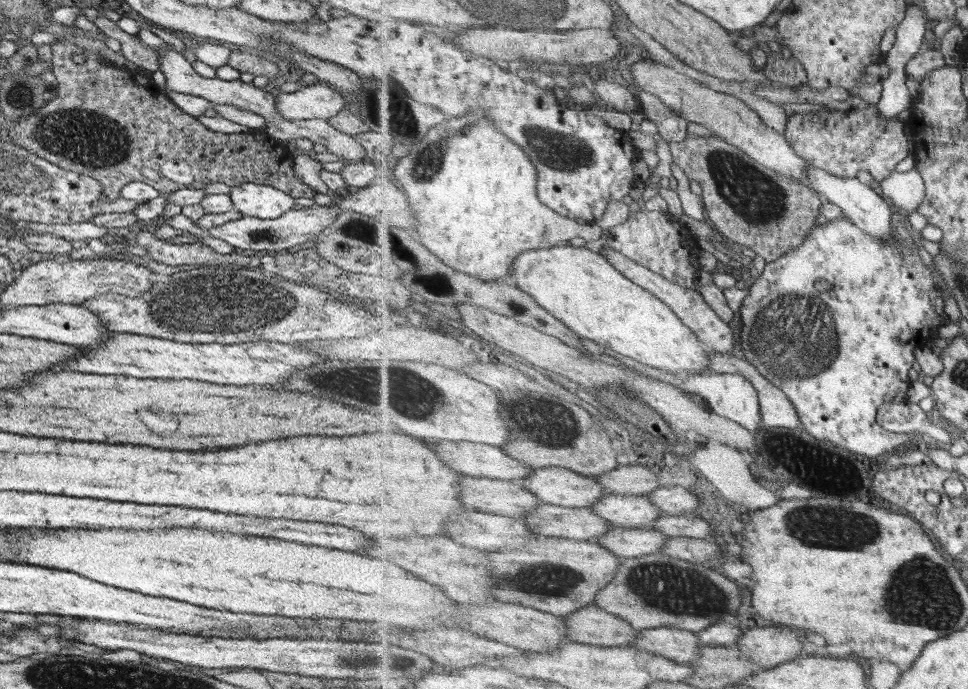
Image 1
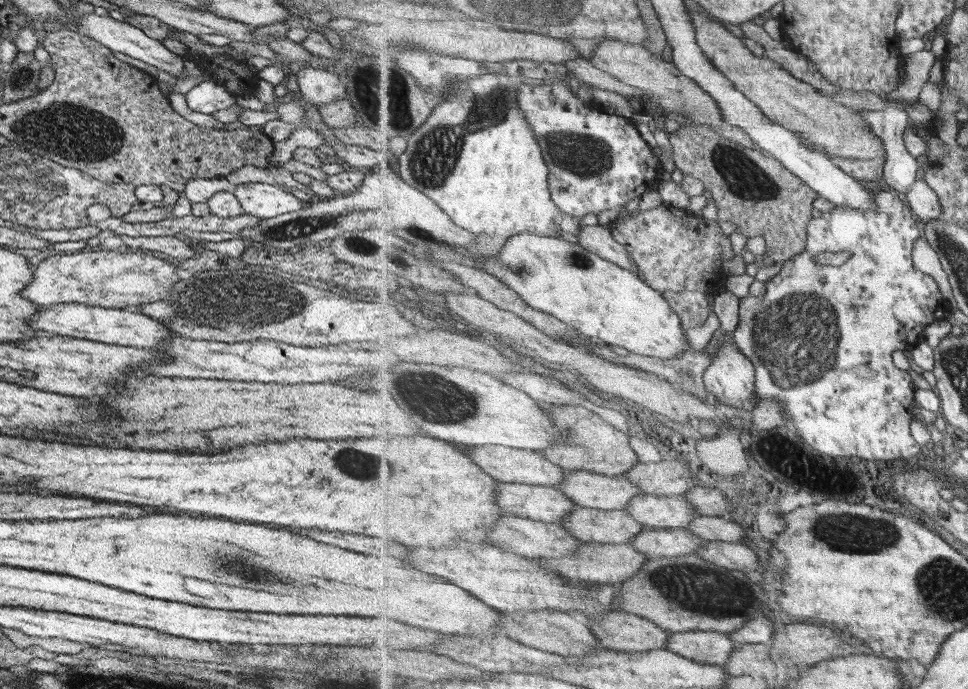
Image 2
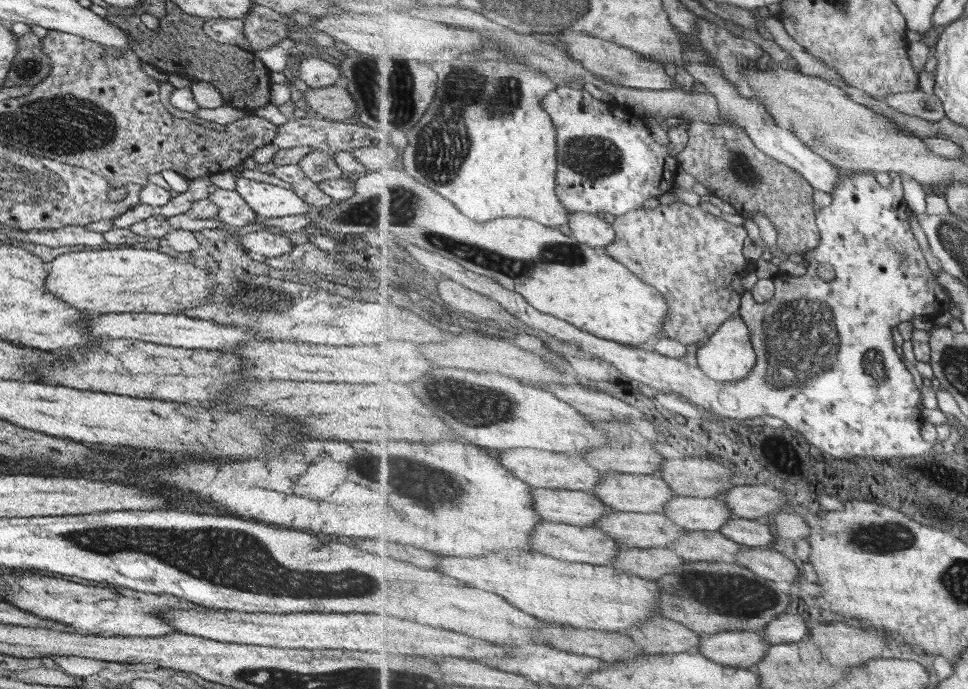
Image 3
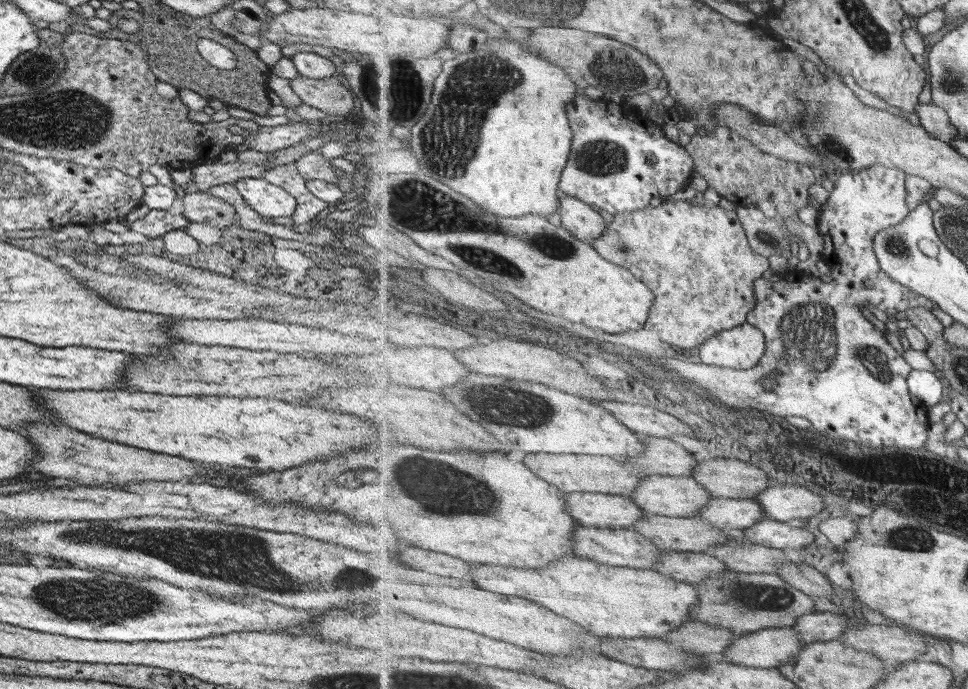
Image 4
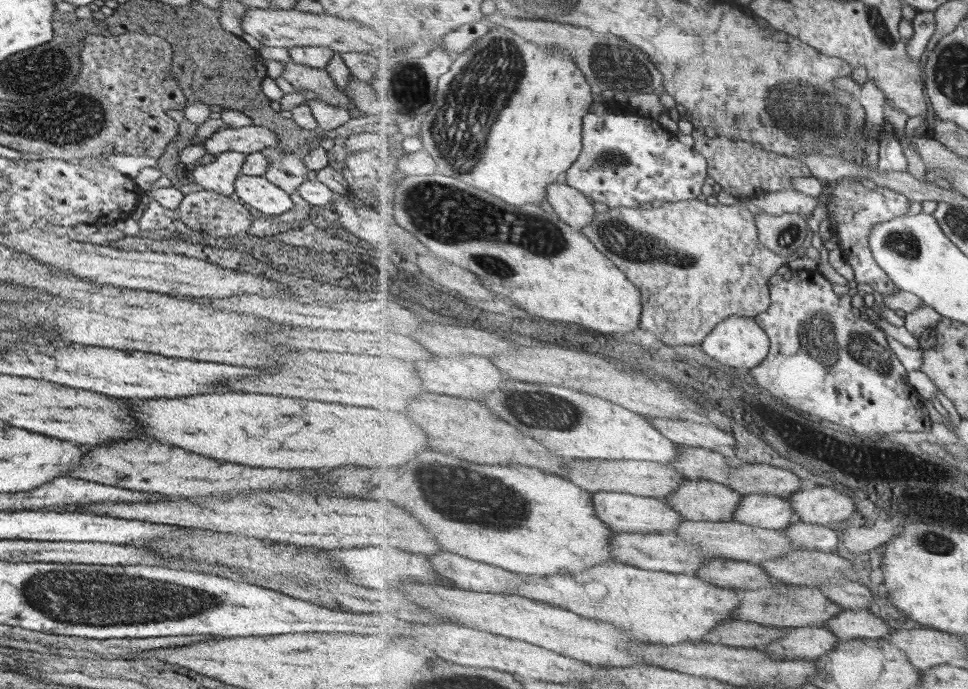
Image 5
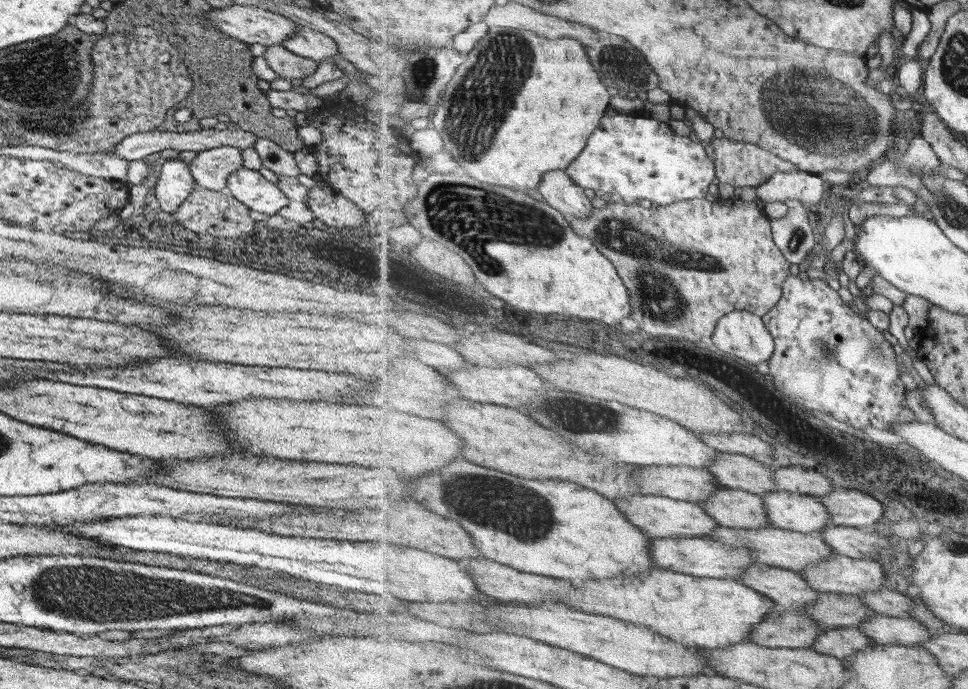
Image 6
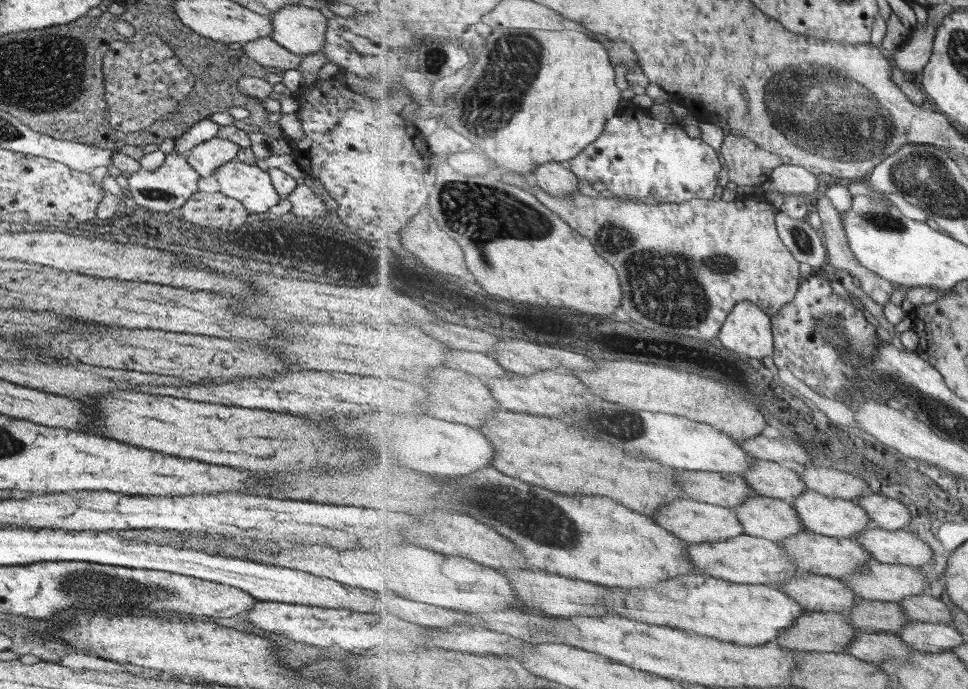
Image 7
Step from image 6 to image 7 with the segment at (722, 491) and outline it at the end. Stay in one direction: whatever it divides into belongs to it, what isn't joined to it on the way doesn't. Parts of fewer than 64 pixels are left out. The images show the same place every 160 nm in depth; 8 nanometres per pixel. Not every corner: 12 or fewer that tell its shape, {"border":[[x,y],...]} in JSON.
{"border":[[757,494],[733,510],[754,537],[806,530],[791,501]]}

